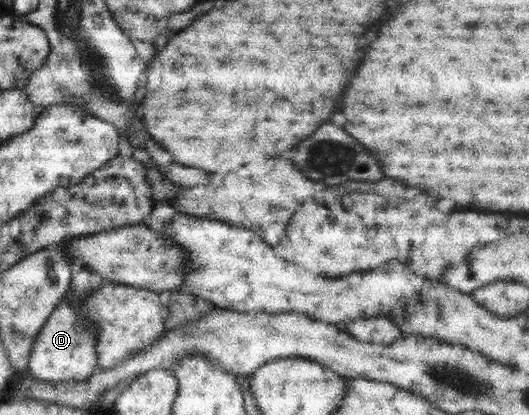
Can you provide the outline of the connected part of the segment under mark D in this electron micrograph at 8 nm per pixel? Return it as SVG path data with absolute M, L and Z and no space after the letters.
M84 266L76 273L72 273L66 293L54 306L38 331L38 335L33 336L27 363L27 371L31 377L42 382L82 382L96 372L96 328L94 324L79 316L73 302L82 299L91 289L100 287L104 281L106 280Z

